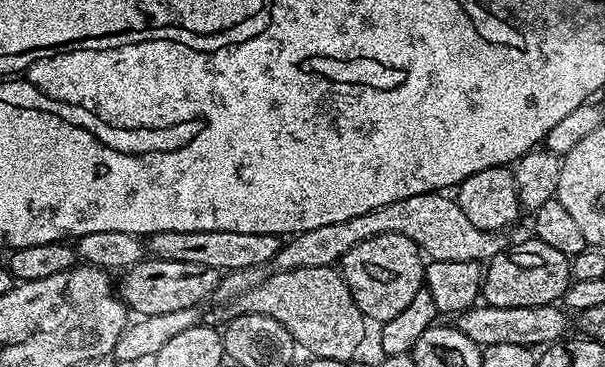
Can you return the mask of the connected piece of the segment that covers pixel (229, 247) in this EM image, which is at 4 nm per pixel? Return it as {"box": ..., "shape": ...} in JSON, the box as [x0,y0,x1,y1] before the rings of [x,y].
{"box":[145,232,280,272],"shape":[[[157,232],[146,239],[145,250],[161,260],[205,264],[205,268],[230,272],[266,267],[277,256],[280,245],[280,235],[265,232]]]}

